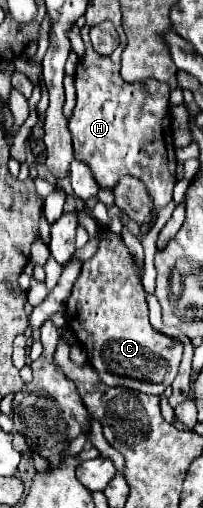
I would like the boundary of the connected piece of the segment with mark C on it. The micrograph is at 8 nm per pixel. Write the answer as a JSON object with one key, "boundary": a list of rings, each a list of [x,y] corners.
{"boundary":[[[76,211],[90,239],[98,241],[94,257],[82,265],[74,289],[66,301],[66,325],[84,345],[88,363],[96,369],[100,381],[108,387],[128,387],[142,393],[162,395],[172,385],[182,359],[182,343],[158,333],[148,321],[146,293],[134,271],[130,251],[122,239],[110,231],[100,231],[100,225],[84,211]]]}

